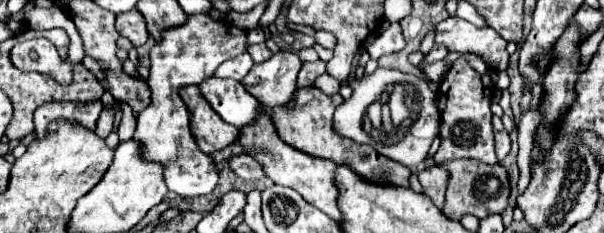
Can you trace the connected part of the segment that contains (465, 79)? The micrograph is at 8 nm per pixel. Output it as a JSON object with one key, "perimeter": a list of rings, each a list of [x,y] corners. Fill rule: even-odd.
{"perimeter":[[[457,60],[449,74],[447,84],[439,92],[439,112],[441,112],[441,148],[435,154],[435,164],[453,158],[473,158],[485,164],[497,164],[493,148],[493,130],[491,130],[491,76],[475,72],[465,60]]]}

